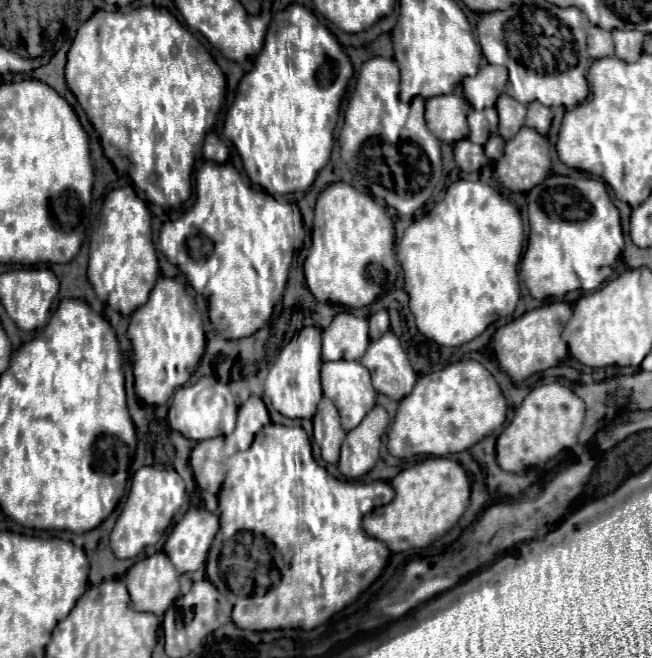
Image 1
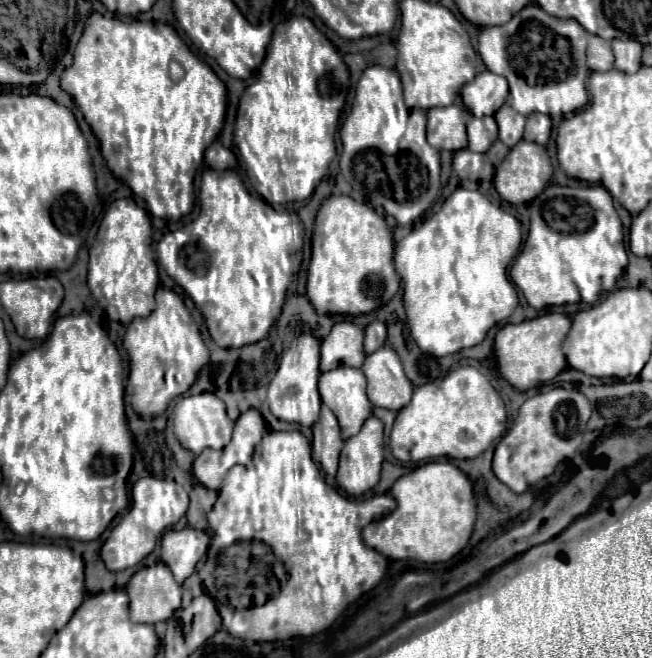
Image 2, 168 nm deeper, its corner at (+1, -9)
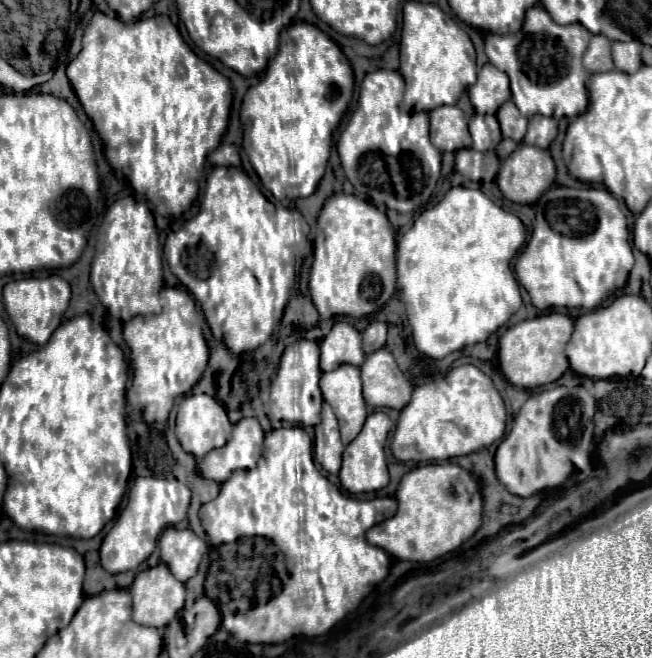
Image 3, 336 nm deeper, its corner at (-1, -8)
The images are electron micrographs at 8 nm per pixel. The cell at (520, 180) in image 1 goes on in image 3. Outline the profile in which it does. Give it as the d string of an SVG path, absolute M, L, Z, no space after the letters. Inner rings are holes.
M519 144L517 150L503 160L497 186L505 198L517 204L533 204L555 182L555 164L547 150Z

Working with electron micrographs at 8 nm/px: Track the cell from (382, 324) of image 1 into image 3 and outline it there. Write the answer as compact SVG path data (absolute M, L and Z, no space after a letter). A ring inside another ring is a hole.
M371 322L363 332L363 350L365 354L375 352L377 348L383 348L387 340L387 324L385 322Z

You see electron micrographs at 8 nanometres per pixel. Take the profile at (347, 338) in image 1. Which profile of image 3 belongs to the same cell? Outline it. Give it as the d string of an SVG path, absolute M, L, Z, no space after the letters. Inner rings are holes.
M337 322L321 340L321 370L331 372L341 364L361 366L365 360L361 348L361 334L347 322Z

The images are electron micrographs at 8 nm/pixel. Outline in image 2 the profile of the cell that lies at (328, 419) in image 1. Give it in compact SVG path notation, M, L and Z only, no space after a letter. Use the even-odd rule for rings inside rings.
M322 401L319 419L313 425L312 432L311 448L314 461L321 465L320 468L327 475L335 475L343 441L339 437L339 425L333 411Z

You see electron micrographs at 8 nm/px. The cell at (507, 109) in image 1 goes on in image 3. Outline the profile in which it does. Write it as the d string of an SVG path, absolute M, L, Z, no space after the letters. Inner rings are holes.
M507 100L499 110L497 110L497 120L501 124L501 132L505 138L511 138L515 142L521 142L525 132L527 132L527 118L521 116L517 106Z

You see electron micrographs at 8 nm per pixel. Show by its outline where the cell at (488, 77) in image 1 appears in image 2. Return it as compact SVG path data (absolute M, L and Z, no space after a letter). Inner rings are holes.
M491 71L479 73L471 83L467 83L461 91L465 107L475 117L493 115L507 99L509 87L507 79L501 75L495 75Z

